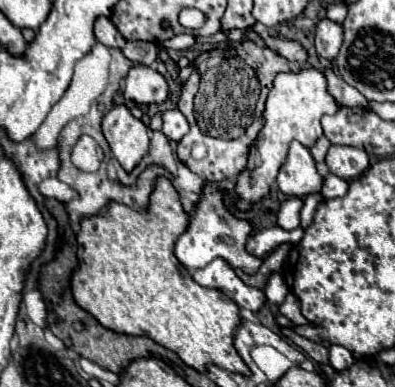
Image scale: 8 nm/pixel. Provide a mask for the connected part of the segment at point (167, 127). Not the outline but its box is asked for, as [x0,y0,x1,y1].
[161,109,189,141]

